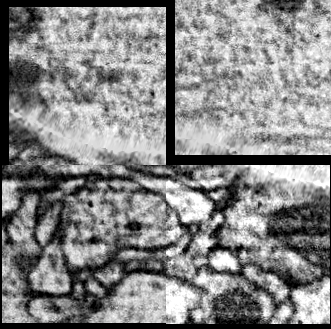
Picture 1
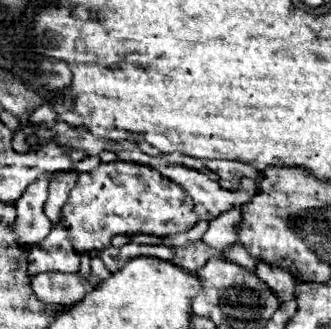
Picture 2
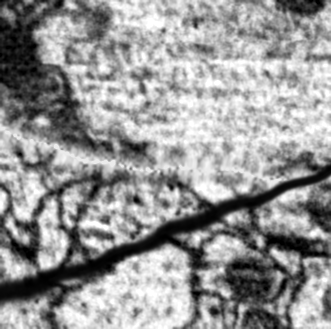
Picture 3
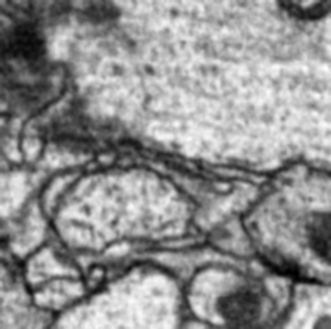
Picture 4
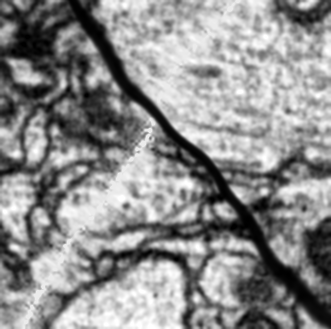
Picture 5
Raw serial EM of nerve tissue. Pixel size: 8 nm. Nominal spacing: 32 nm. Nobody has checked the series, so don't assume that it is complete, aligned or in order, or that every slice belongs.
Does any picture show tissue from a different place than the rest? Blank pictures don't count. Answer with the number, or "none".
none

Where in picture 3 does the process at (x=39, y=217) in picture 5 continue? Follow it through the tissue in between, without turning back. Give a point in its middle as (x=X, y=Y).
(x=54, y=240)

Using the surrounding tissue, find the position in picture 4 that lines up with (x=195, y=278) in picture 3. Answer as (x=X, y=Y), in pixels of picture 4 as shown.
(x=187, y=304)

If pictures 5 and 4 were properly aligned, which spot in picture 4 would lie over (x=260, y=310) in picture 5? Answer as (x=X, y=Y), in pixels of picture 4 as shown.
(x=243, y=328)

